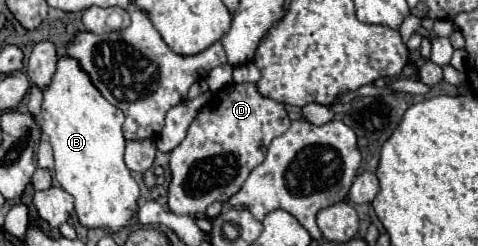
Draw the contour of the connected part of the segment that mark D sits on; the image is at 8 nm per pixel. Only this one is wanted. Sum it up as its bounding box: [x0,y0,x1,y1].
[167,83,291,215]

